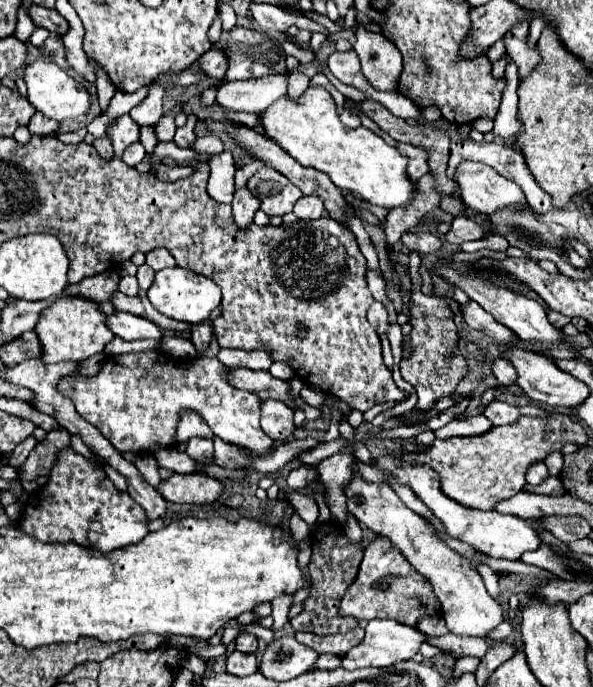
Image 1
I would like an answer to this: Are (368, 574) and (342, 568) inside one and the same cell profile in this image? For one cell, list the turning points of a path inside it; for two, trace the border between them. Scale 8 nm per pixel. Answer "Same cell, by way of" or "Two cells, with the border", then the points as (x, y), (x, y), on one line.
Two cells, with the border (339, 608), (343, 594), (352, 584), (352, 581), (355, 581), (356, 573), (358, 573), (359, 566), (361, 565), (365, 544)

